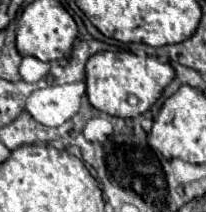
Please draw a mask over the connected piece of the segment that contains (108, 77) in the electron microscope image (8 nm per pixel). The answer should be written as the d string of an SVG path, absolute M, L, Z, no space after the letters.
M99 51L85 63L85 85L89 103L113 117L137 117L145 113L173 81L175 71L169 63L159 63L155 57L137 57L129 51Z

